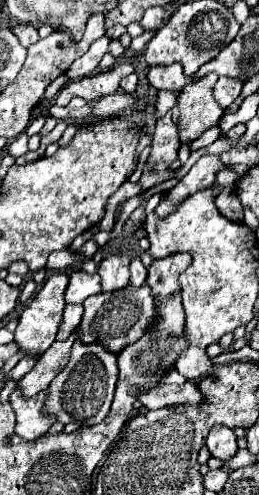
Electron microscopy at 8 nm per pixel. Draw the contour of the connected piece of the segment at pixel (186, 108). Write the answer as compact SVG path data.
M206 74L198 82L186 84L184 90L178 94L178 108L180 108L180 140L184 144L196 140L204 130L218 124L220 116L224 114L222 108L216 104L212 96L212 88L218 80L218 74Z

